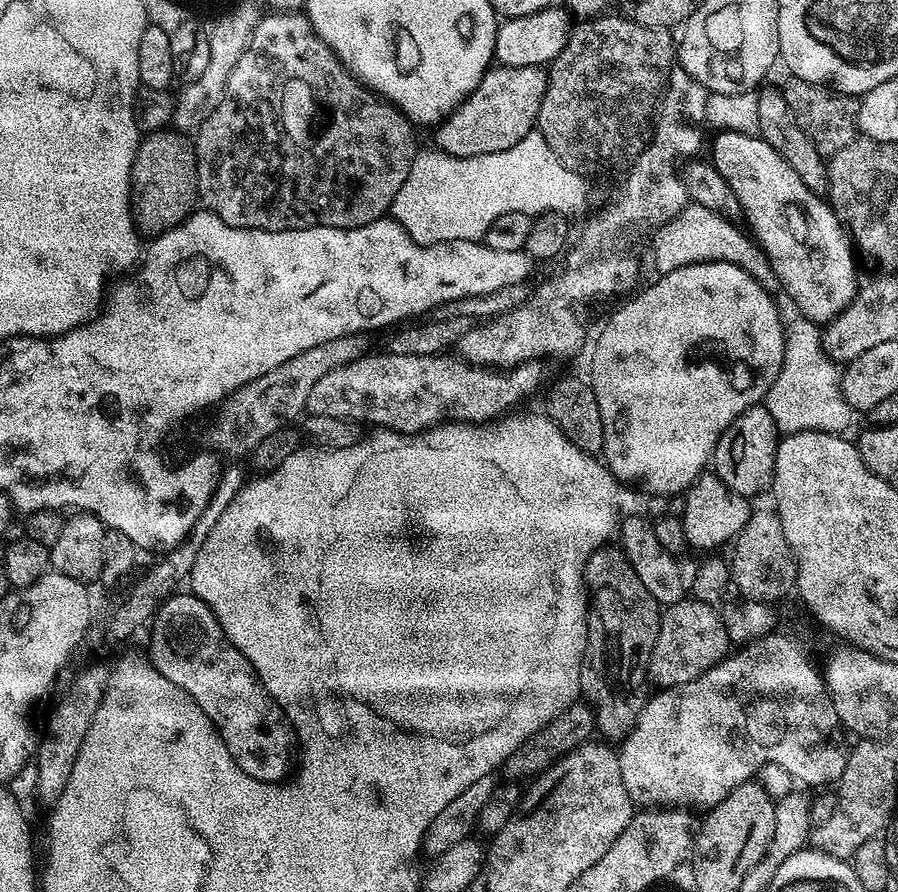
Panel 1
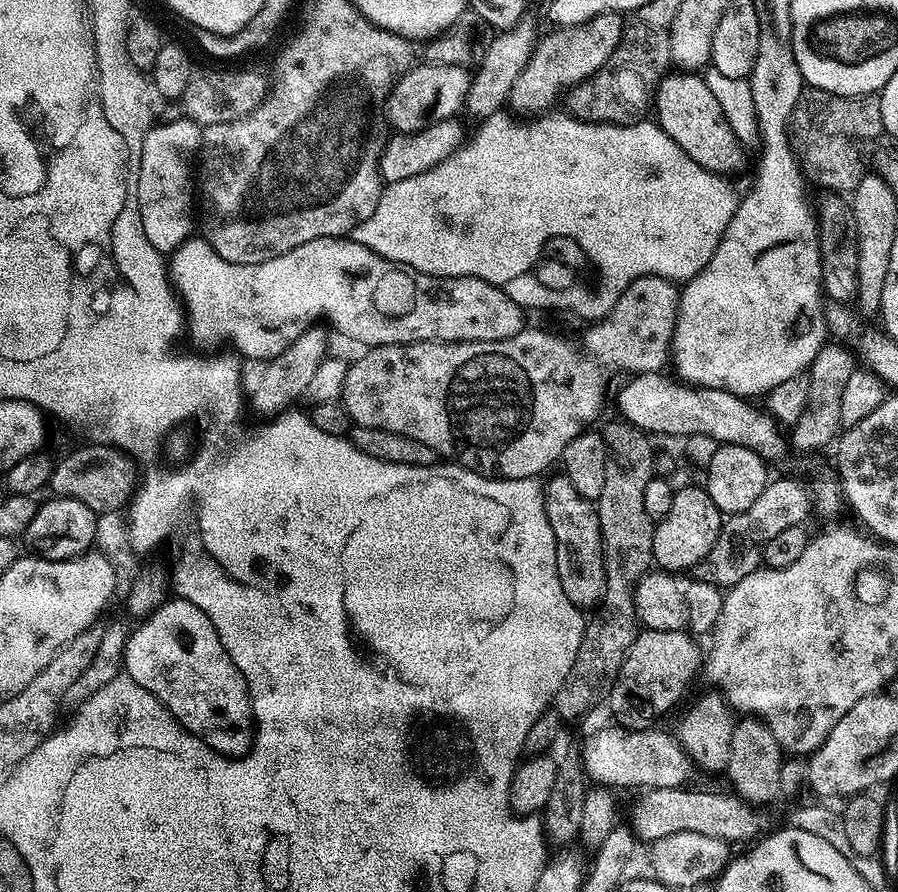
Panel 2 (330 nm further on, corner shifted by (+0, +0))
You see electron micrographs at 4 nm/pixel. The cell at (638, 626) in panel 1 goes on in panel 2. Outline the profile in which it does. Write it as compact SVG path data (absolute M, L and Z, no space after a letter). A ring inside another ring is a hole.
M558 472L548 482L546 480L543 490L547 521L550 522L556 539L556 561L562 590L566 590L569 594L603 593L606 570L602 558L602 534L595 505L582 498L568 476L562 472Z

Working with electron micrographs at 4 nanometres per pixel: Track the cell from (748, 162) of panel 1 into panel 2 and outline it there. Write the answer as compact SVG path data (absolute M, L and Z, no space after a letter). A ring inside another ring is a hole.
M680 70L673 74L665 75L656 88L654 97L654 116L658 121L660 129L698 166L702 166L711 172L729 174L744 158L740 154L742 146L737 136L726 120L722 108L718 104L717 98L710 92L710 87L704 80L703 75L693 74L688 70Z

